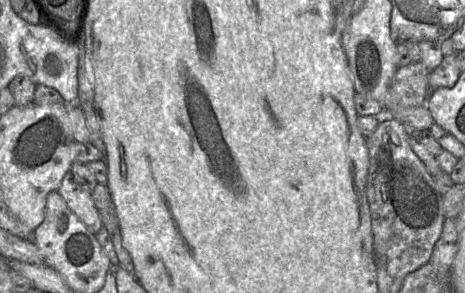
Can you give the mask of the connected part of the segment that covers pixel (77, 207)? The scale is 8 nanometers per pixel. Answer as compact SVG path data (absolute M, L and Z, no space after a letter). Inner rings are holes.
M70 171L64 176L57 192L72 213L84 223L91 233L96 235L103 224L95 207L92 192L80 185Z

